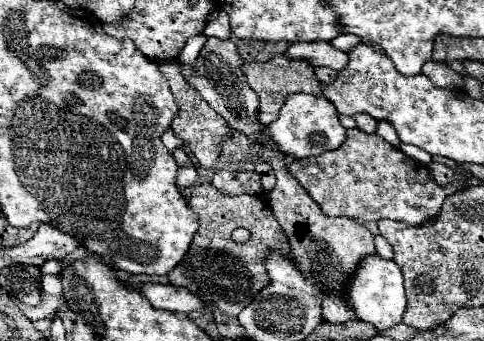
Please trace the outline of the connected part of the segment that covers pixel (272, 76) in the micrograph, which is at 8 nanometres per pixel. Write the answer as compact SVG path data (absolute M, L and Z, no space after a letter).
M275 57L273 61L259 63L259 61L245 61L243 59L241 71L247 75L249 87L253 91L257 91L257 97L259 97L259 113L257 113L257 119L259 119L259 123L263 127L267 127L269 123L273 123L273 119L277 119L277 115L281 111L281 105L285 103L285 99L291 93L323 95L321 81L317 79L317 75L313 71L313 65L309 65L307 61L287 61L285 57Z

